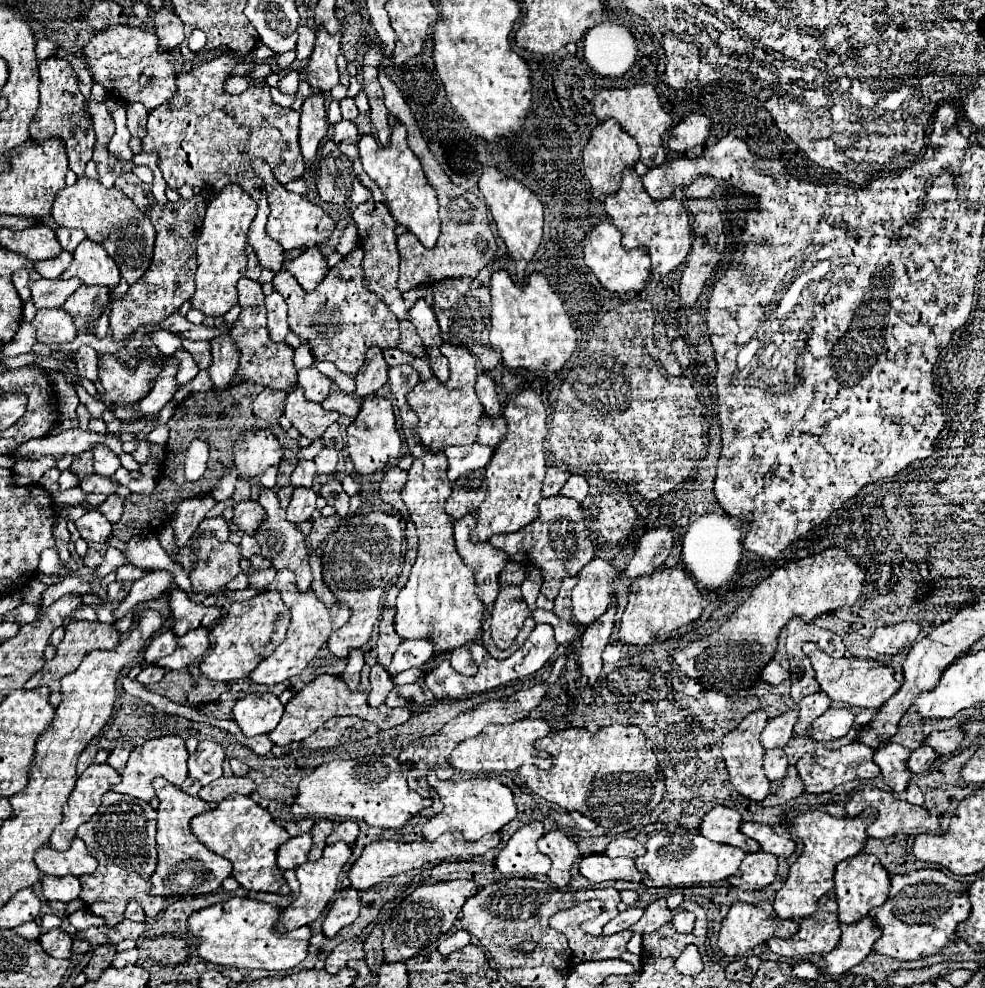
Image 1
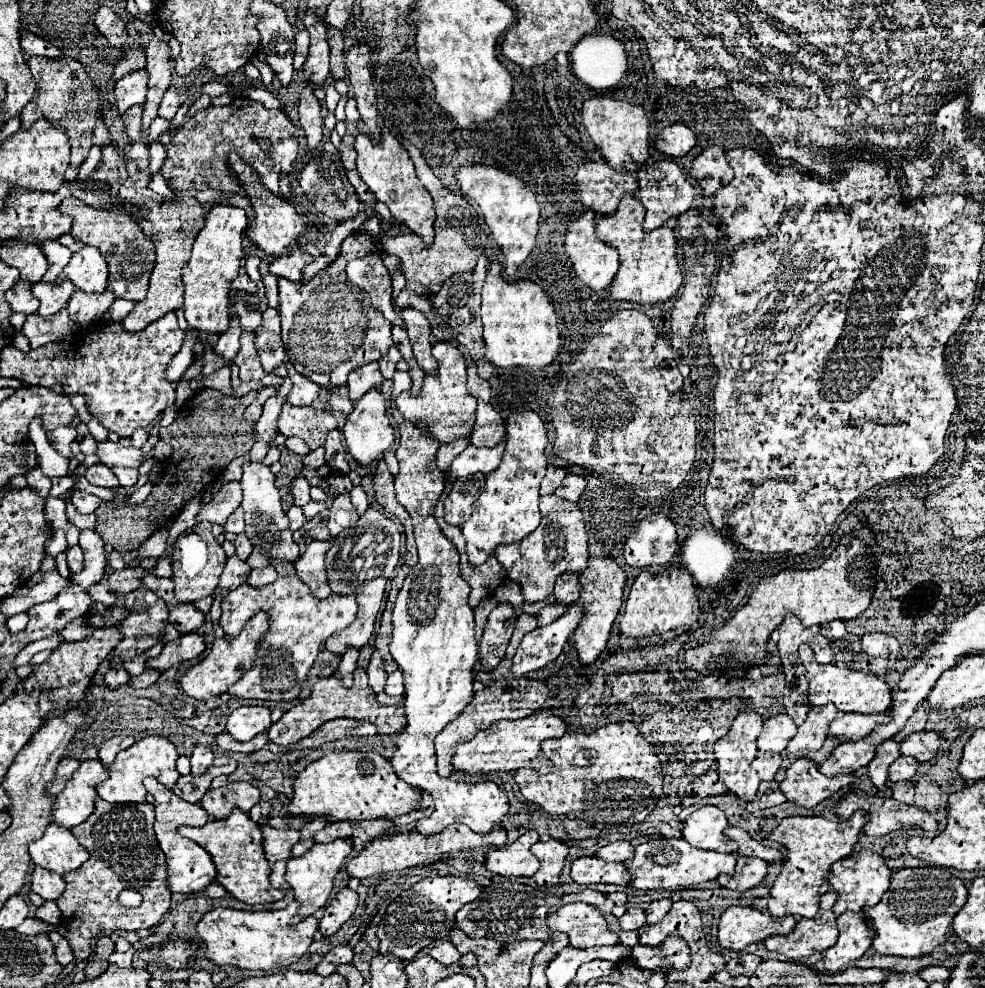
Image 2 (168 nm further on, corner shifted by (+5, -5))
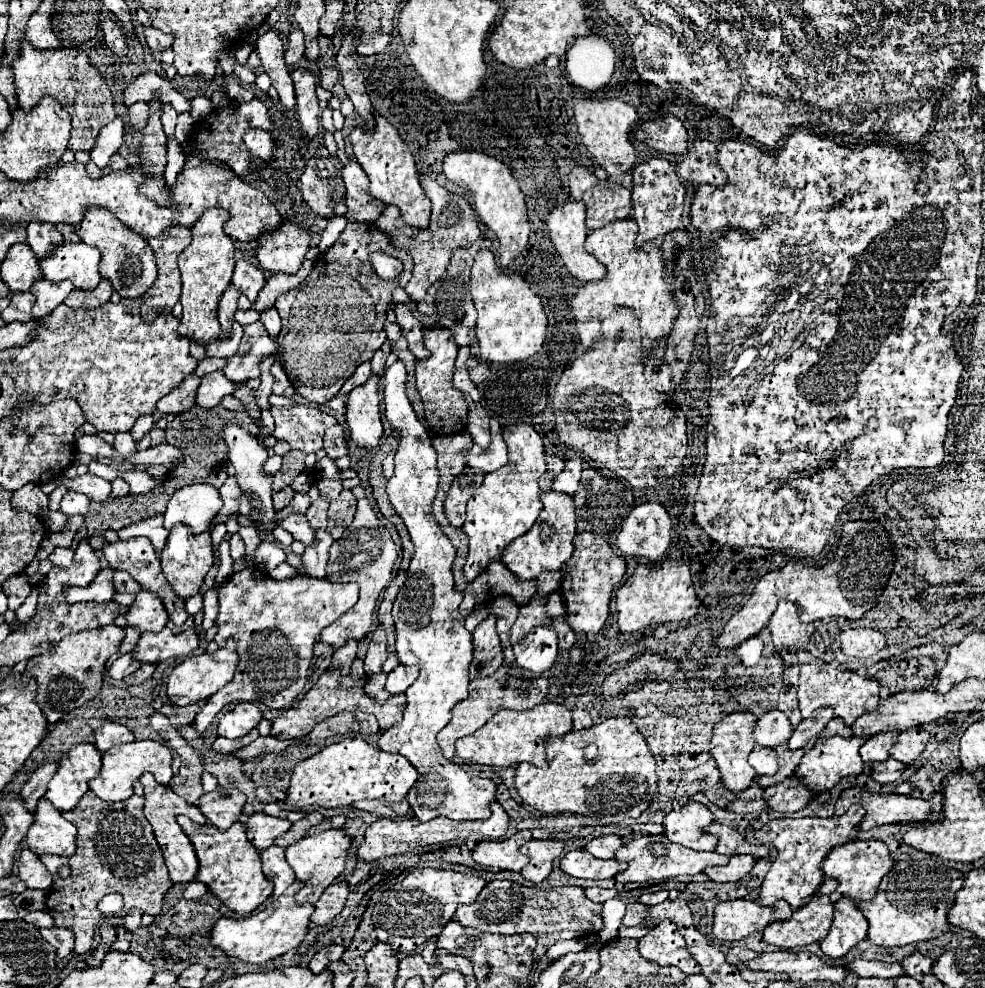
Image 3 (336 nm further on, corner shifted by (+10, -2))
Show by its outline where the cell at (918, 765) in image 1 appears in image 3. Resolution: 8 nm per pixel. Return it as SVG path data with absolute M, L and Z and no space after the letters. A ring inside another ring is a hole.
M888 757L888 759L882 761L880 765L876 765L876 769L870 769L870 775L872 775L874 781L878 781L878 783L884 785L884 783L894 783L894 781L898 781L898 779L902 777L904 769L906 769L906 765L902 765L900 761Z

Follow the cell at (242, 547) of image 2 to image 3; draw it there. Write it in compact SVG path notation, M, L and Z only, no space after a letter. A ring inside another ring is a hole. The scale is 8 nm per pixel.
M234 533L230 537L230 553L232 553L232 559L242 559L244 557L244 541L238 533Z

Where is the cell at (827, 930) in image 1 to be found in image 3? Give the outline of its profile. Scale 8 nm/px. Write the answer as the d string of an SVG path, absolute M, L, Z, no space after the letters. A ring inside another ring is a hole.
M824 879L820 889L812 895L810 903L796 909L792 919L772 923L762 931L764 941L780 949L796 949L816 941L822 941L828 935L828 929L834 919L834 907L830 903L830 893L836 889L836 881Z

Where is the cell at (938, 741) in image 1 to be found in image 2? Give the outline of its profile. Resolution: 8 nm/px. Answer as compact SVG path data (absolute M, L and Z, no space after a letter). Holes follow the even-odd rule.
M921 730L917 734L907 736L901 742L901 754L903 756L913 756L917 762L927 762L937 754L939 744L941 744L941 736L937 732Z

